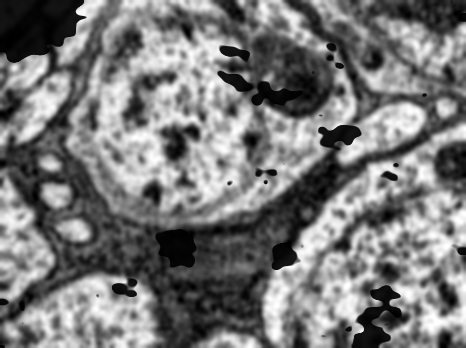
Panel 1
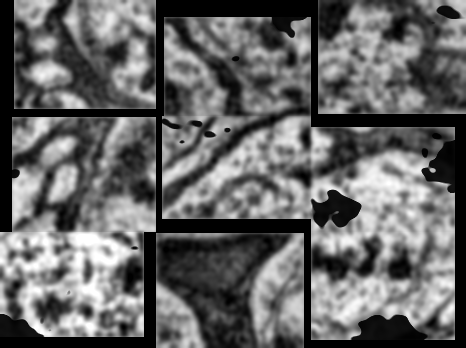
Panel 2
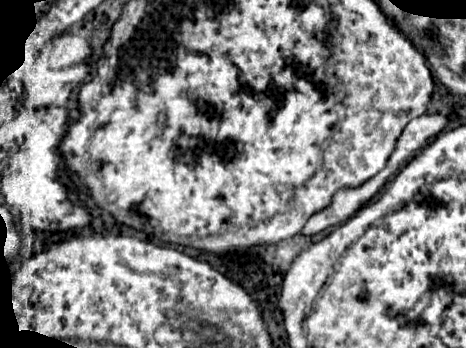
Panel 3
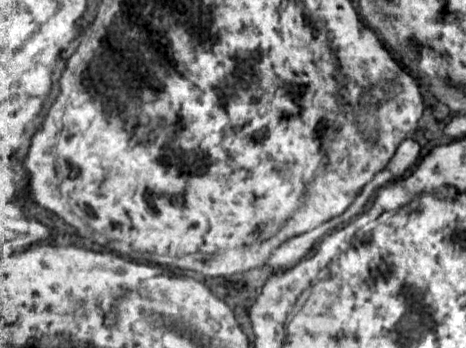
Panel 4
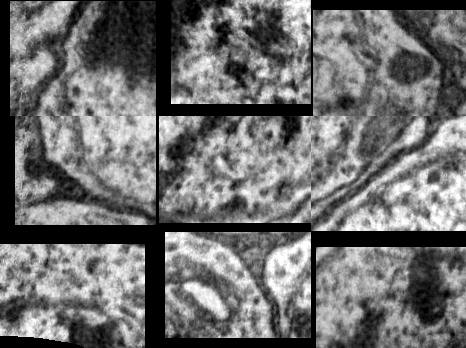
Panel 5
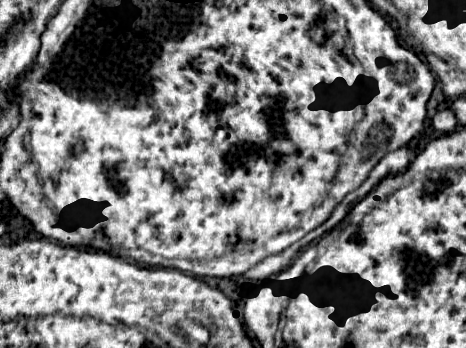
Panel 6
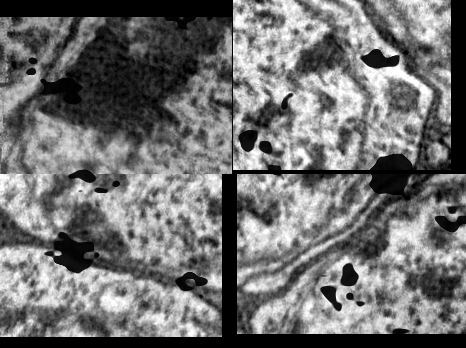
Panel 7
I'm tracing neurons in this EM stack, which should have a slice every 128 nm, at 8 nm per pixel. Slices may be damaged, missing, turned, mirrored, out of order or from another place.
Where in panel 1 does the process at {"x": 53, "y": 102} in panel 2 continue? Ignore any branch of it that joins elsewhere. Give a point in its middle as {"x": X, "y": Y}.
{"x": 76, "y": 231}

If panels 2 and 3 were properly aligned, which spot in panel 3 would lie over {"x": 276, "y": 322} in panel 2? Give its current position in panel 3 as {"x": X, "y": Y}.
{"x": 315, "y": 316}

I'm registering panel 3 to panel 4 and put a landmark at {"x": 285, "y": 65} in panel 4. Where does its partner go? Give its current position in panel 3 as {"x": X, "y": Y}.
{"x": 309, "y": 49}

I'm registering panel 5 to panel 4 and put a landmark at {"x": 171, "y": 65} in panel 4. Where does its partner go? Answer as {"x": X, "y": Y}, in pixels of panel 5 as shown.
{"x": 193, "y": 18}

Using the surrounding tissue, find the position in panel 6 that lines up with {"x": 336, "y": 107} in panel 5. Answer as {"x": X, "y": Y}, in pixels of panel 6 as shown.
{"x": 316, "y": 118}

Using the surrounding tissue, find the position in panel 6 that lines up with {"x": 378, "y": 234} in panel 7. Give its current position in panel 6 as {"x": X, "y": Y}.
{"x": 371, "y": 221}

